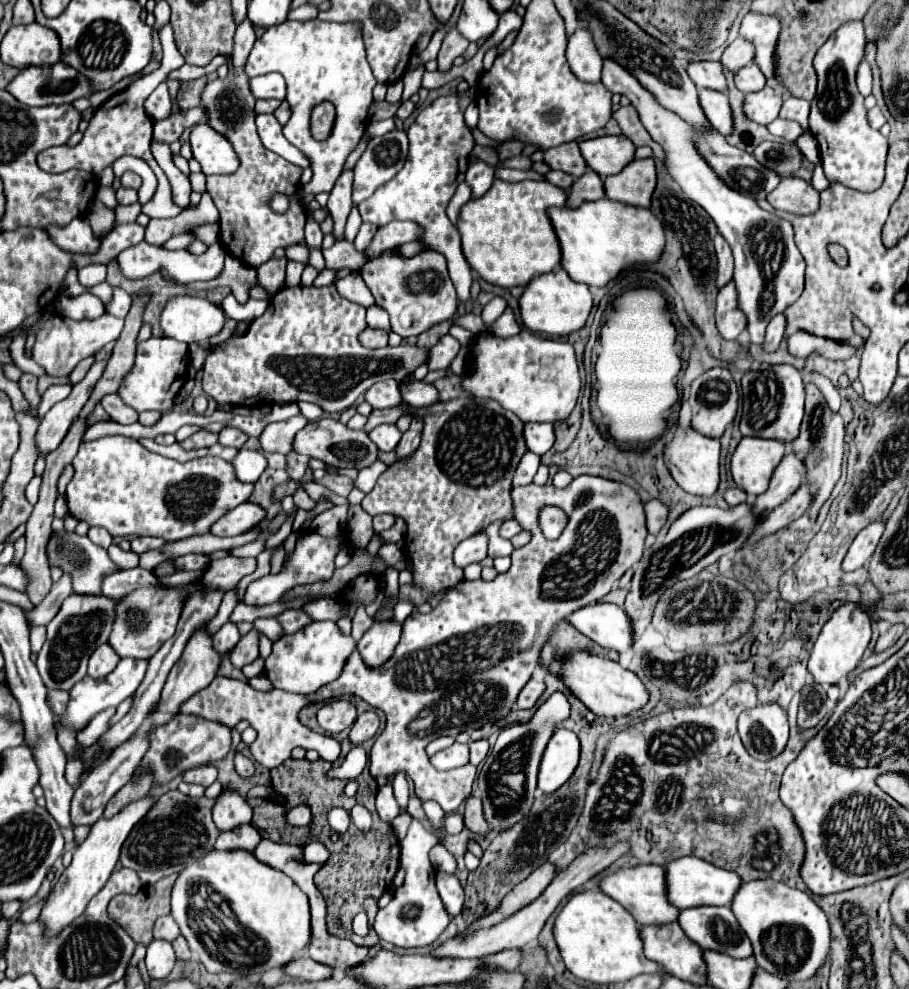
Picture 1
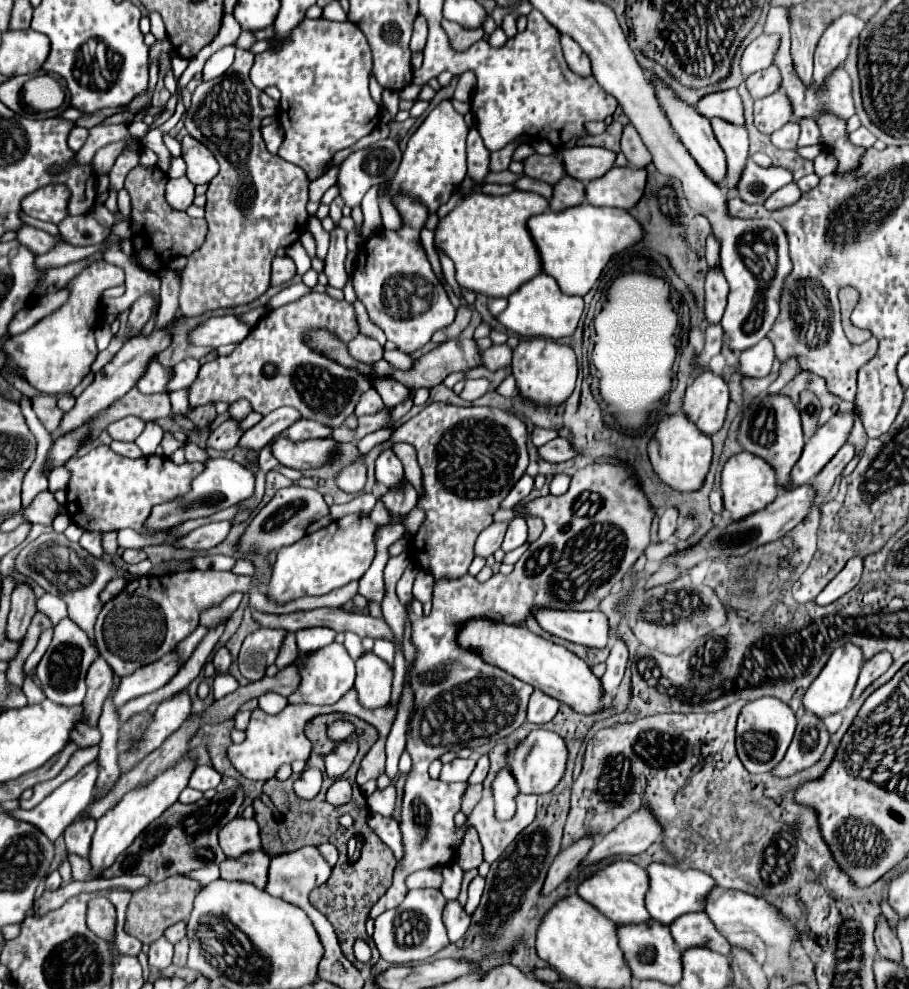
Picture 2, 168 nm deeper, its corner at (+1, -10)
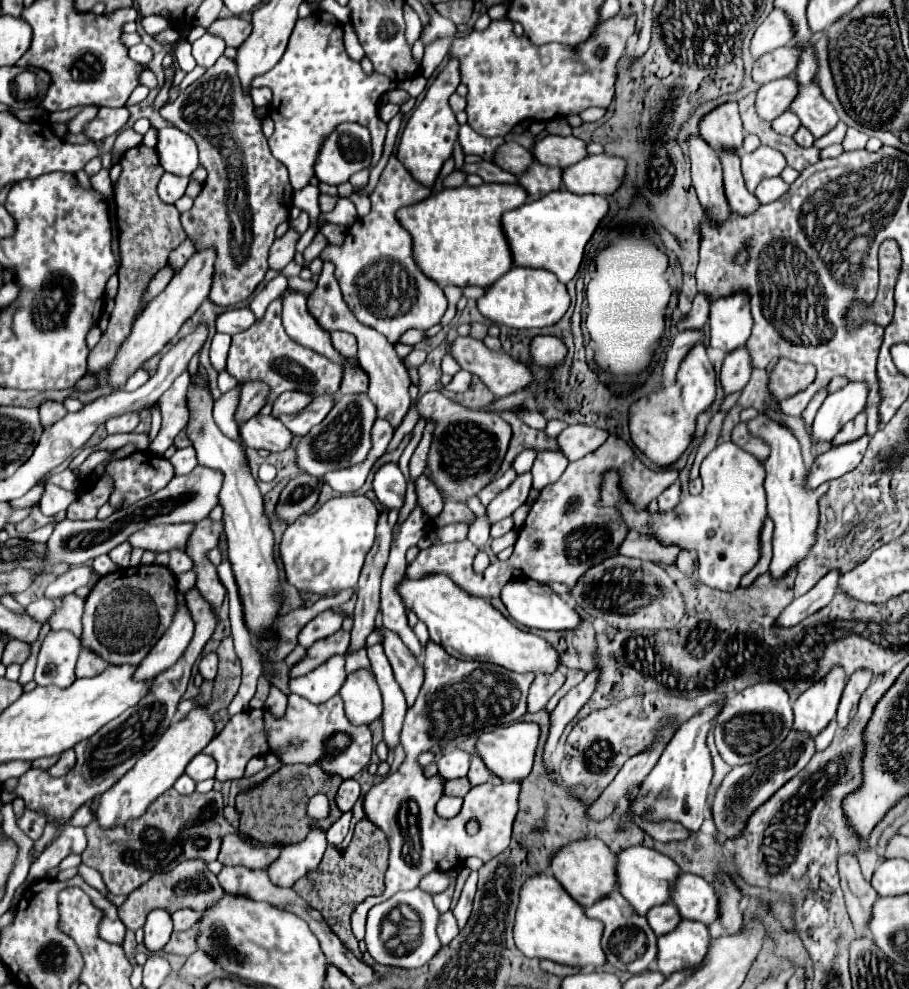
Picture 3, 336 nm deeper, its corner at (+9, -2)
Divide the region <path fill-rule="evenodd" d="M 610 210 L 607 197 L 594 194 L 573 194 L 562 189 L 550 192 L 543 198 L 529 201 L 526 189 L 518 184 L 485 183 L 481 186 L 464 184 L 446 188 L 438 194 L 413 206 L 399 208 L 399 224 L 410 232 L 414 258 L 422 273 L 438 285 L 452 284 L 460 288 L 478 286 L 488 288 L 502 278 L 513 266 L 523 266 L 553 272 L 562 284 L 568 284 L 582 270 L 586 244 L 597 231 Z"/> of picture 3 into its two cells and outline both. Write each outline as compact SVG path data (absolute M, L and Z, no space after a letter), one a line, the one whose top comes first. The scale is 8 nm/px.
M485 183L481 186L464 184L458 188L446 188L438 194L430 195L426 200L414 203L413 206L399 208L397 218L399 224L410 232L413 239L414 258L422 273L438 285L452 284L460 288L478 286L488 288L512 269L514 258L501 219L505 212L517 210L529 201L526 189L518 184Z
M562 189L538 200L505 212L501 224L506 233L516 266L553 272L562 284L568 284L582 270L586 244L610 210L607 197L573 194Z

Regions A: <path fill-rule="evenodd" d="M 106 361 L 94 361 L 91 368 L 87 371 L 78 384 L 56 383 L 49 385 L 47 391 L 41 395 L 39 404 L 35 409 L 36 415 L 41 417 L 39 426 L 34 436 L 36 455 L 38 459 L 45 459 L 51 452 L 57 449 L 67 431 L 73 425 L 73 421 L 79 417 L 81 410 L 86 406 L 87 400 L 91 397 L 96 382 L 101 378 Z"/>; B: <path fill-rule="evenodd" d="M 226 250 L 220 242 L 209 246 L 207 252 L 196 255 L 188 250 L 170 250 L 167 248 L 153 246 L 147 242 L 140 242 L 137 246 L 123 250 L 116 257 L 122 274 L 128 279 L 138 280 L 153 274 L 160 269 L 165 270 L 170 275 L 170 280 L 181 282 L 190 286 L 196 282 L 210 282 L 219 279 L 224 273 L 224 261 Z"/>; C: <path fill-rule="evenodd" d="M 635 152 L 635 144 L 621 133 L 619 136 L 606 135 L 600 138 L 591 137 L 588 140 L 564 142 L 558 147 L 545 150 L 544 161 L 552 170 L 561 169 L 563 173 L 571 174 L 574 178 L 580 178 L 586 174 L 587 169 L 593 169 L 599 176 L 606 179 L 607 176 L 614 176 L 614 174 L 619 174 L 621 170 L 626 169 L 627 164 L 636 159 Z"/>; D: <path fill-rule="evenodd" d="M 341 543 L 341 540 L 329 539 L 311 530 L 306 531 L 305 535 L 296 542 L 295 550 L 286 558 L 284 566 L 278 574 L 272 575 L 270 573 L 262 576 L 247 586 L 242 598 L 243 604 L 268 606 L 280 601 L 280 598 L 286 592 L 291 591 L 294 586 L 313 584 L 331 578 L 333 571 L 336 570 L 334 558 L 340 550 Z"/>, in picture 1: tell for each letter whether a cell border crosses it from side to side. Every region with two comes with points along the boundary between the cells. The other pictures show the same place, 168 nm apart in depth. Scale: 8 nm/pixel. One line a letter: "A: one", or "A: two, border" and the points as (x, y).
A: two, border (72, 385), (66, 397), (57, 401), (41, 417)
B: one
C: two, border (578, 141), (577, 145), (589, 168)
D: one

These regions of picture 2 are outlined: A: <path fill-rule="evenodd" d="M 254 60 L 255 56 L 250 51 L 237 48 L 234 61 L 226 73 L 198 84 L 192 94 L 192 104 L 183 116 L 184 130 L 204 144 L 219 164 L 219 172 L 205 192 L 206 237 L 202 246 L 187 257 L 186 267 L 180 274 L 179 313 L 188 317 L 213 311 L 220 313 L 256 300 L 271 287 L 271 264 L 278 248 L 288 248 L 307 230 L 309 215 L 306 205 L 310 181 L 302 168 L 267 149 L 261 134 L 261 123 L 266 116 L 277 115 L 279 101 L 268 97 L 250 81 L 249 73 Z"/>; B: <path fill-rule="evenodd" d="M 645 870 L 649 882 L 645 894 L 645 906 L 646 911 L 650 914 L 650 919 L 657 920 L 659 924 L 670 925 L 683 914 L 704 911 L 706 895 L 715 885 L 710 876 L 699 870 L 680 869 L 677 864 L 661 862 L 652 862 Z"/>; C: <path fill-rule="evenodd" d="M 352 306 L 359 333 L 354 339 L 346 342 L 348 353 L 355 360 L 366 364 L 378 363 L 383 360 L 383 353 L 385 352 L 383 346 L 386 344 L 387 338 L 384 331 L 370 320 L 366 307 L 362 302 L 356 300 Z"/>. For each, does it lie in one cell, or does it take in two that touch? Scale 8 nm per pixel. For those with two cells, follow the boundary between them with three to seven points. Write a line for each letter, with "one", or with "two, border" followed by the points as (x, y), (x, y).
A: one
B: one
C: two, border (358, 333), (373, 337), (382, 347)

